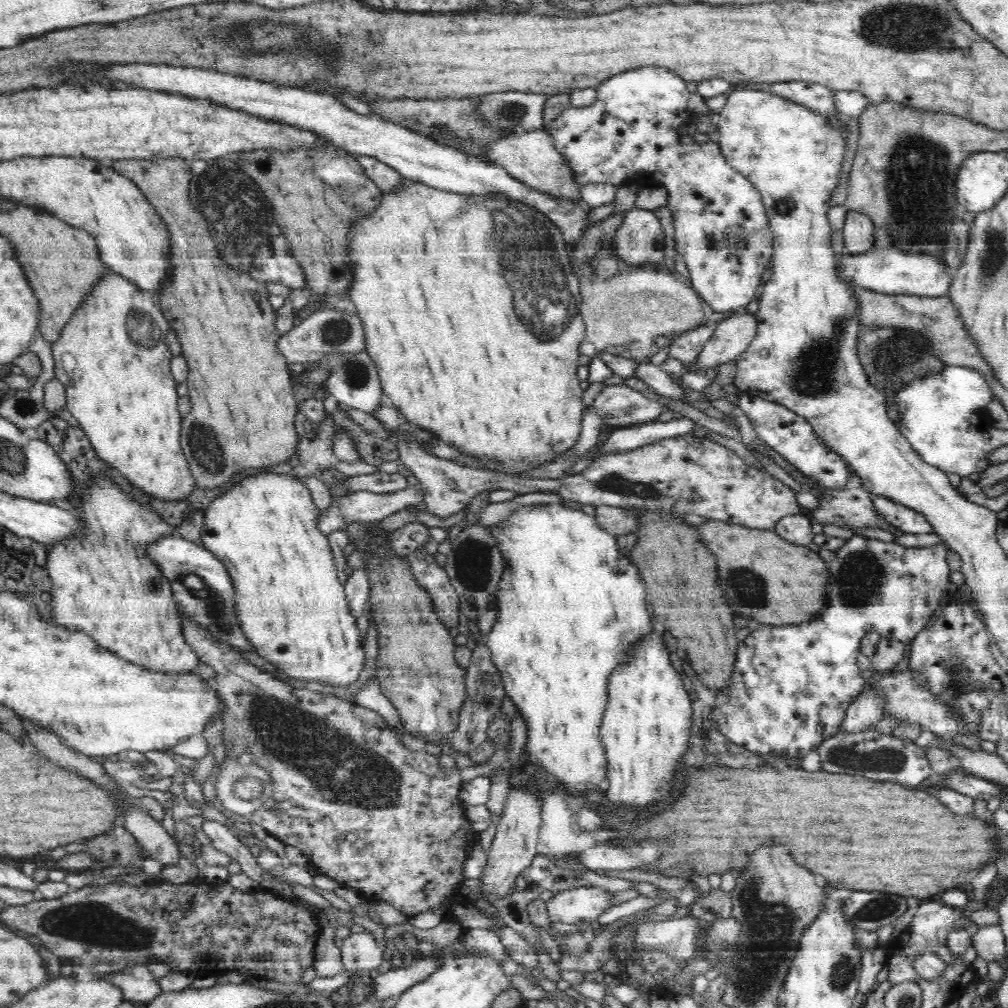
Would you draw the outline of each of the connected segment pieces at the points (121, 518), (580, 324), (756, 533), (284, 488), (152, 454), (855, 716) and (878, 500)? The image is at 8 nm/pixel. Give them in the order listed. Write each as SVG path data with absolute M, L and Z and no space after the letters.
M102 478L100 480L93 479L90 488L86 489L86 492L82 494L82 514L84 514L86 526L90 530L90 534L84 540L67 540L67 538L64 538L58 539L55 543L46 544L46 550L49 550L49 553L47 554L45 568L53 584L53 589L50 592L52 597L50 604L52 617L54 617L56 625L66 627L68 630L85 632L88 636L94 638L100 646L111 650L114 654L119 655L120 658L127 659L128 662L136 662L138 665L147 667L148 670L197 670L199 658L183 637L183 620L180 616L178 603L175 602L172 594L171 583L163 575L158 563L152 559L152 555L148 555L150 546L154 546L156 542L159 542L164 537L177 535L178 530L175 530L175 526L168 523L162 515L159 517L152 512L150 507L134 501L130 495L127 495L117 485L114 485L110 478L108 480L106 478L104 480Z
M400 177L399 180L395 189L383 193L375 209L352 219L348 230L348 258L353 278L347 296L355 304L361 318L365 351L376 366L384 398L398 408L407 421L432 432L440 442L455 446L463 454L474 454L473 458L487 458L488 464L482 470L522 477L523 473L564 455L578 442L582 430L585 407L577 370L581 366L579 348L586 336L586 326L578 311L582 303L579 280L572 270L569 256L562 254L566 244L563 234L542 211L518 199L459 194L410 178Z
M708 519L707 522L702 523L700 526L696 526L696 529L700 531L702 535L702 542L706 545L707 549L710 550L718 558L718 573L720 575L720 580L724 585L725 596L727 597L728 606L733 610L733 612L744 617L744 619L751 621L756 620L763 625L772 626L793 626L793 625L806 625L815 621L816 618L821 616L822 610L828 608L828 598L830 598L830 593L828 593L828 588L830 588L830 567L827 565L818 553L808 549L806 546L794 545L786 540L784 540L775 530L762 530L762 529L749 529L742 525L730 525L726 522L717 521L716 519Z
M278 474L248 476L208 504L200 538L202 545L225 564L234 587L239 627L257 654L274 664L282 677L321 682L331 689L359 680L365 665L365 649L357 618L348 608L344 577L336 569L328 535L318 529L319 512L300 479Z
M104 271L93 284L91 289L85 294L80 307L74 312L72 318L68 320L68 324L61 331L60 339L52 344L52 351L55 361L55 378L65 388L67 395L67 409L77 420L77 424L81 426L84 434L89 438L92 448L100 460L108 462L120 476L123 476L134 487L146 492L158 500L170 500L172 502L180 502L186 496L190 496L197 488L196 482L189 470L184 451L181 449L181 426L183 416L178 411L178 392L176 391L177 383L171 374L171 361L173 354L170 353L169 347L166 345L166 335L169 330L168 321L164 320L156 298L151 291L140 289L128 278L124 278L122 274L115 271Z
M867 686L848 706L838 732L857 733L880 722L883 718L882 701L881 696L875 696L875 692Z
M872 497L872 505L876 514L882 515L890 525L910 534L930 534L932 525L928 524L924 515L916 512L908 506L896 504L896 501L888 500L888 497Z

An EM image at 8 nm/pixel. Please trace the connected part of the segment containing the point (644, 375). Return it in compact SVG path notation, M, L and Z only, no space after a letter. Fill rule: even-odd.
M650 362L639 364L635 377L646 382L658 395L667 397L672 401L688 402L690 398L694 398L681 387L680 382L662 371L661 366L654 366Z

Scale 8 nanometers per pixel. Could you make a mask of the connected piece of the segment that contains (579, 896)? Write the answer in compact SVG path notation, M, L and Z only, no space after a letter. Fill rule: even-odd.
M579 887L556 892L545 904L555 922L578 924L598 920L612 906L612 892L602 888Z

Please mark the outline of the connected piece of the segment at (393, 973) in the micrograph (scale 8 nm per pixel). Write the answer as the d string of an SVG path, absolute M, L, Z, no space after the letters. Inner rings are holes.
M423 958L411 965L391 968L373 979L374 991L367 1000L386 1000L394 994L402 994L406 989L428 978L433 971L441 967L443 960Z

